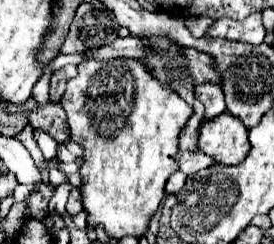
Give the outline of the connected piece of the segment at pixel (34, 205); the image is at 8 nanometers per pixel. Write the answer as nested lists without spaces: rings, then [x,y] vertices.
[[[33,193],[29,195],[27,202],[30,216],[43,220],[49,215],[47,200],[42,195]]]

